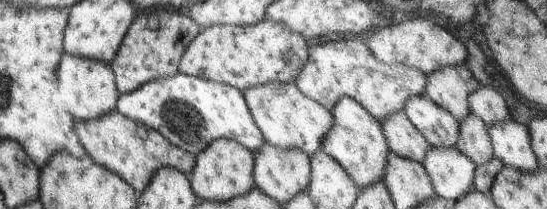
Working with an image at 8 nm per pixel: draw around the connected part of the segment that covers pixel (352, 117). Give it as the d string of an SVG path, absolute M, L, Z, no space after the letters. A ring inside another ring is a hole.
M345 96L337 102L330 114L333 116L334 124L323 140L320 150L347 172L359 190L382 181L391 153L382 132L381 122L377 121L351 97Z

